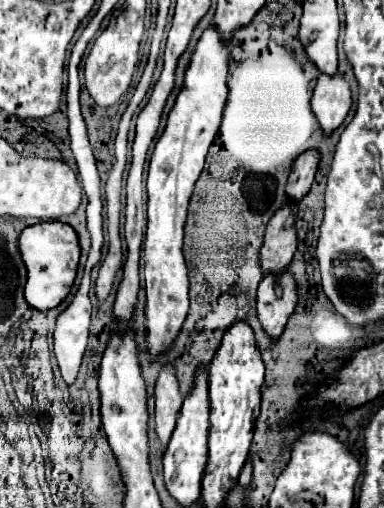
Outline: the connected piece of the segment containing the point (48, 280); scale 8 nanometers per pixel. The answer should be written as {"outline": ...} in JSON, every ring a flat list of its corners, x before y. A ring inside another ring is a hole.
{"outline":[[44,221,26,227,18,237,18,245,20,255,24,257,24,265,28,269,28,281,24,289,28,305,32,305,38,311,48,311,56,307,68,295,80,261,80,245,74,229,60,221]]}

